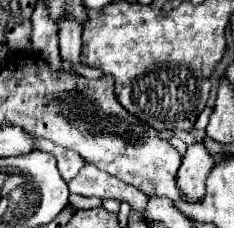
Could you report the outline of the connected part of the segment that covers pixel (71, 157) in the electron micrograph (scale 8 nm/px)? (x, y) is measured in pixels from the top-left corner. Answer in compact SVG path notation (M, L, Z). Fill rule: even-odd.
M43 137L35 139L35 149L39 149L39 151L49 151L49 153L57 159L59 173L61 173L61 177L63 177L65 181L71 181L71 179L79 173L79 169L85 165L85 161L83 161L81 157L77 157L77 153L67 151L67 149L63 149L61 145L55 145L53 141L47 141L47 139L43 139Z

